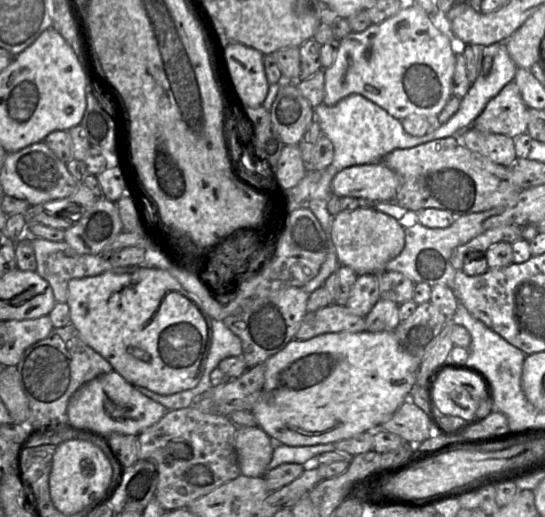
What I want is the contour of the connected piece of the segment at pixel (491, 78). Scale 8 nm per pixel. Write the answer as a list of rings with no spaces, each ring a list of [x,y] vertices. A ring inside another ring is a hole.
[[[505,43],[493,44],[495,46],[492,67],[488,75],[478,75],[475,82],[471,85],[467,94],[461,98],[458,111],[444,124],[436,124],[432,129],[439,131],[436,138],[445,136],[457,136],[463,130],[472,126],[474,120],[482,113],[487,103],[494,98],[508,83],[513,81],[517,71],[516,65],[511,60]]]

